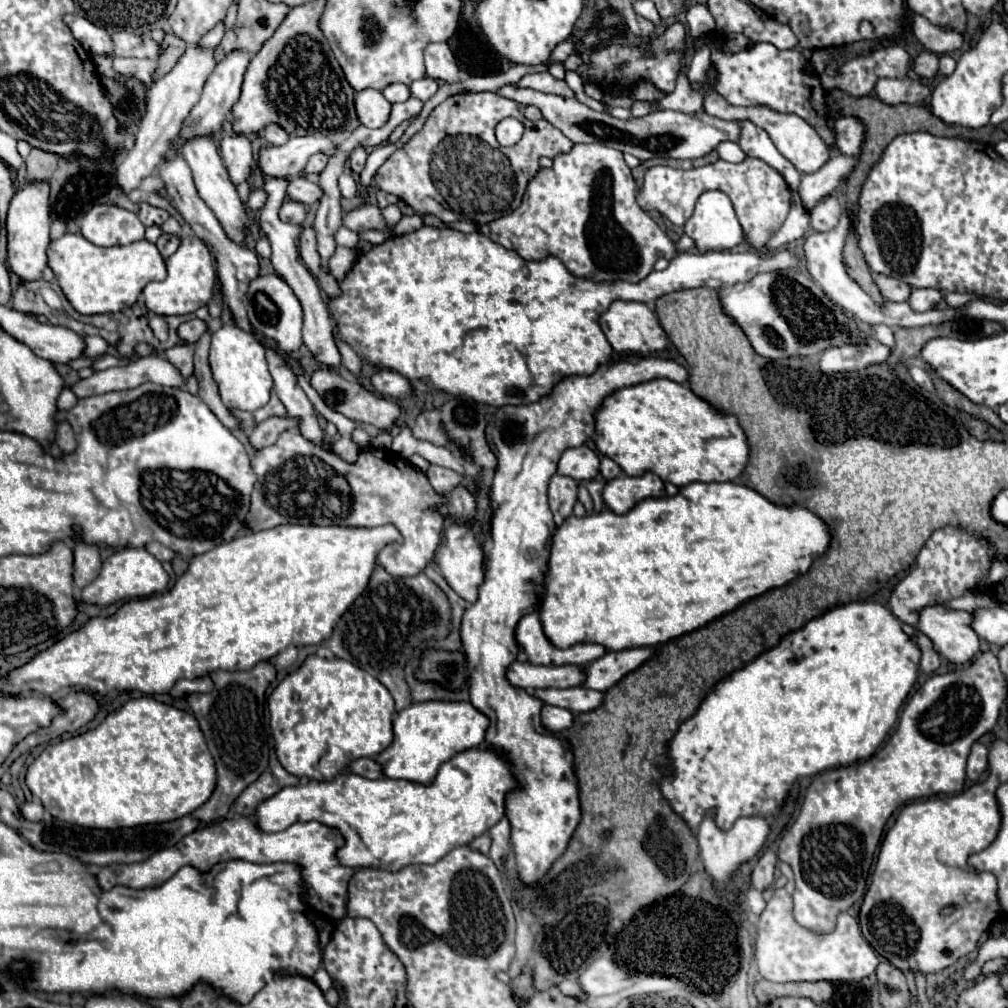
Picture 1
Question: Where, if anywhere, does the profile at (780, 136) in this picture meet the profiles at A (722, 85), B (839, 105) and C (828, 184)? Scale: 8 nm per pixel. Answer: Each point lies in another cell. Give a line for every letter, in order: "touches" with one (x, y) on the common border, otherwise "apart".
A: touches (789, 113)
B: apart
C: touches (819, 167)

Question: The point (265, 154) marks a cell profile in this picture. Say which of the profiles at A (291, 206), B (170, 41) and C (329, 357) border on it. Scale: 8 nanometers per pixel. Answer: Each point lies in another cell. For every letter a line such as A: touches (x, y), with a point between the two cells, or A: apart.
A: apart
B: apart
C: touches (277, 176)

